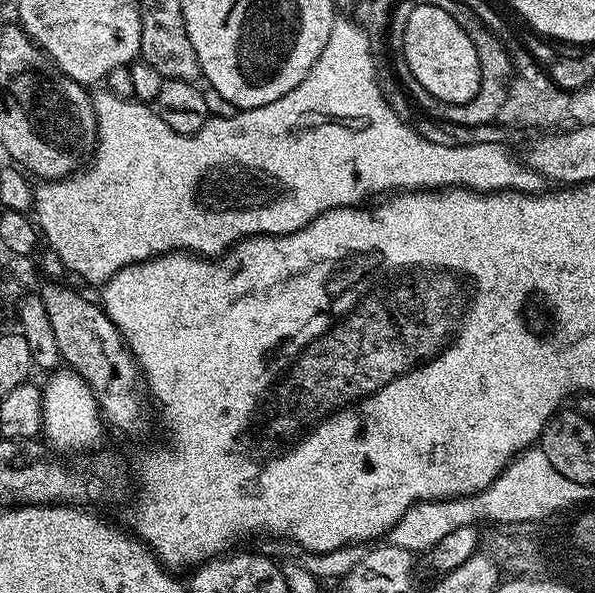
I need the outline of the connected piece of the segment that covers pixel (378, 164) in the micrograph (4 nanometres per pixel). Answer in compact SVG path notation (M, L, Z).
M343 16L336 17L333 28L329 32L329 44L325 44L321 56L317 56L317 64L313 64L309 76L305 76L305 80L301 80L301 84L297 84L293 92L285 92L285 96L281 96L281 100L273 100L273 104L265 104L261 108L252 110L239 110L232 113L235 114L232 118L208 117L204 126L195 134L178 134L165 124L161 116L148 103L118 98L106 88L100 90L100 94L96 93L93 98L97 116L97 141L93 157L90 159L91 167L89 162L86 168L80 169L70 178L40 181L34 187L33 214L37 219L38 229L42 231L47 226L47 214L51 214L51 210L63 210L59 202L87 202L87 198L91 198L91 202L111 202L111 198L123 198L123 202L127 202L127 214L123 214L123 222L127 222L127 234L119 230L119 262L115 262L119 270L138 262L148 262L151 258L159 257L160 254L172 252L190 252L204 258L217 258L226 254L236 242L242 242L244 238L254 238L256 234L272 236L292 234L333 208L359 206L366 203L363 201L373 197L374 194L386 195L388 192L409 190L437 191L444 188L466 188L480 192L517 190L525 194L534 194L542 191L545 186L542 175L528 168L520 159L518 162L499 142L467 142L464 146L450 146L447 142L434 142L433 139L418 134L411 122L403 122L393 109L389 108L377 86L377 80L374 79L373 58L369 54L369 40L364 27L359 22L350 22Z

